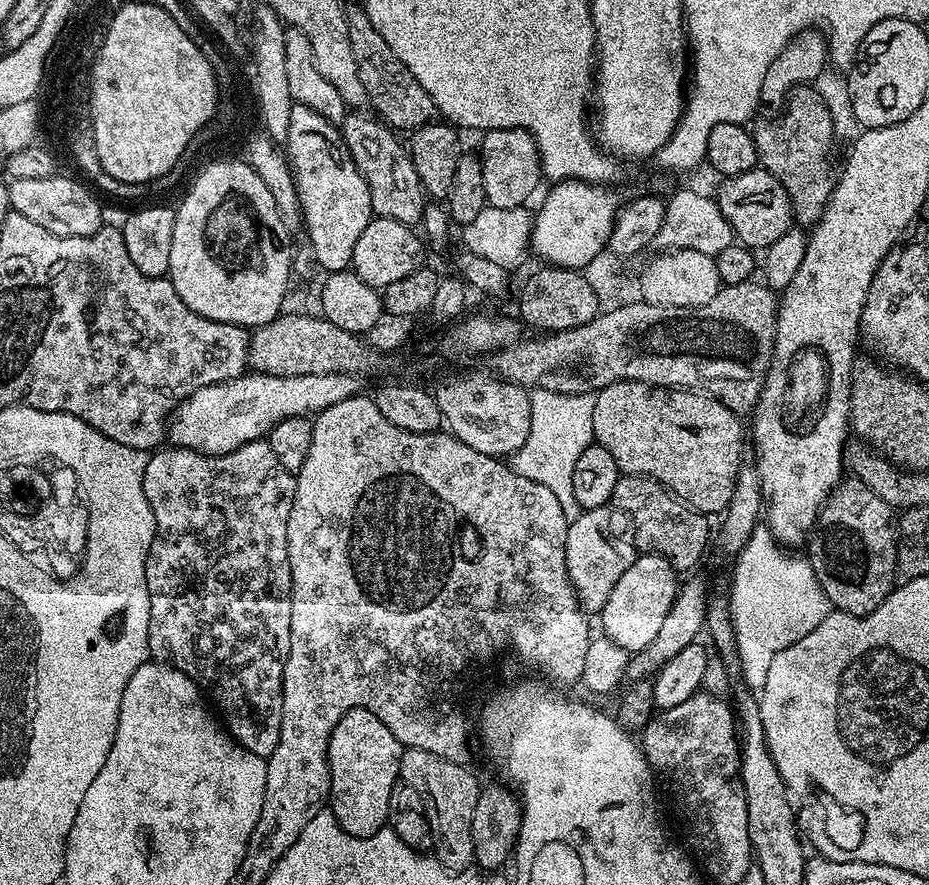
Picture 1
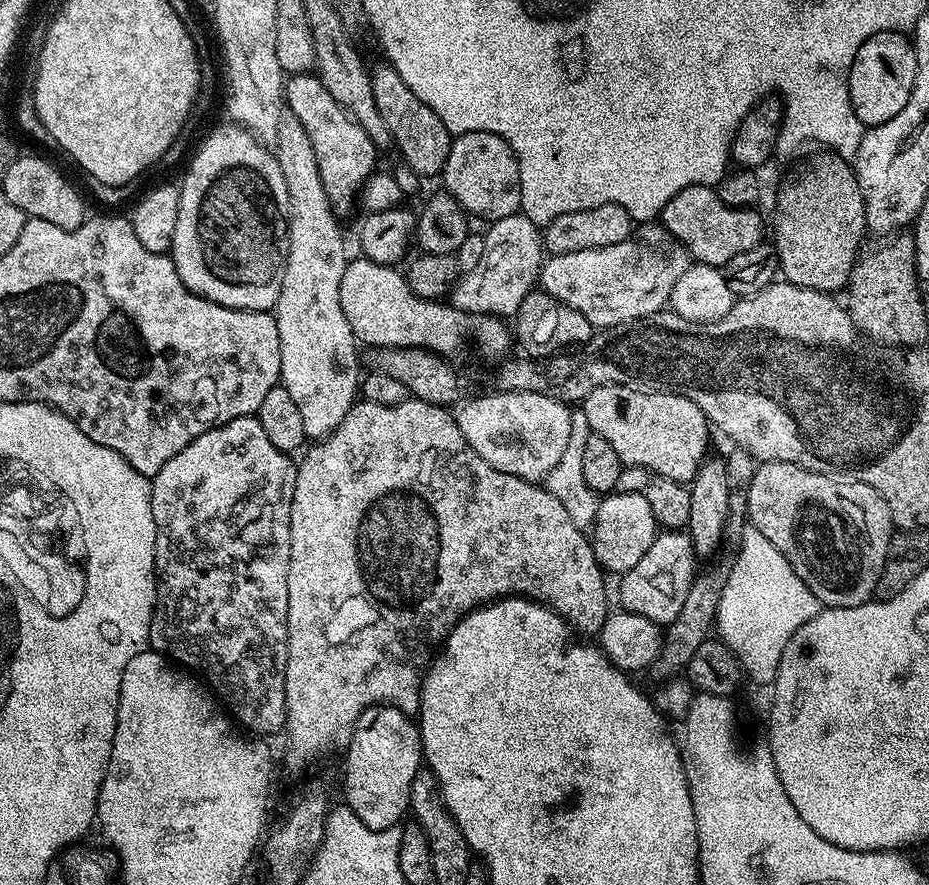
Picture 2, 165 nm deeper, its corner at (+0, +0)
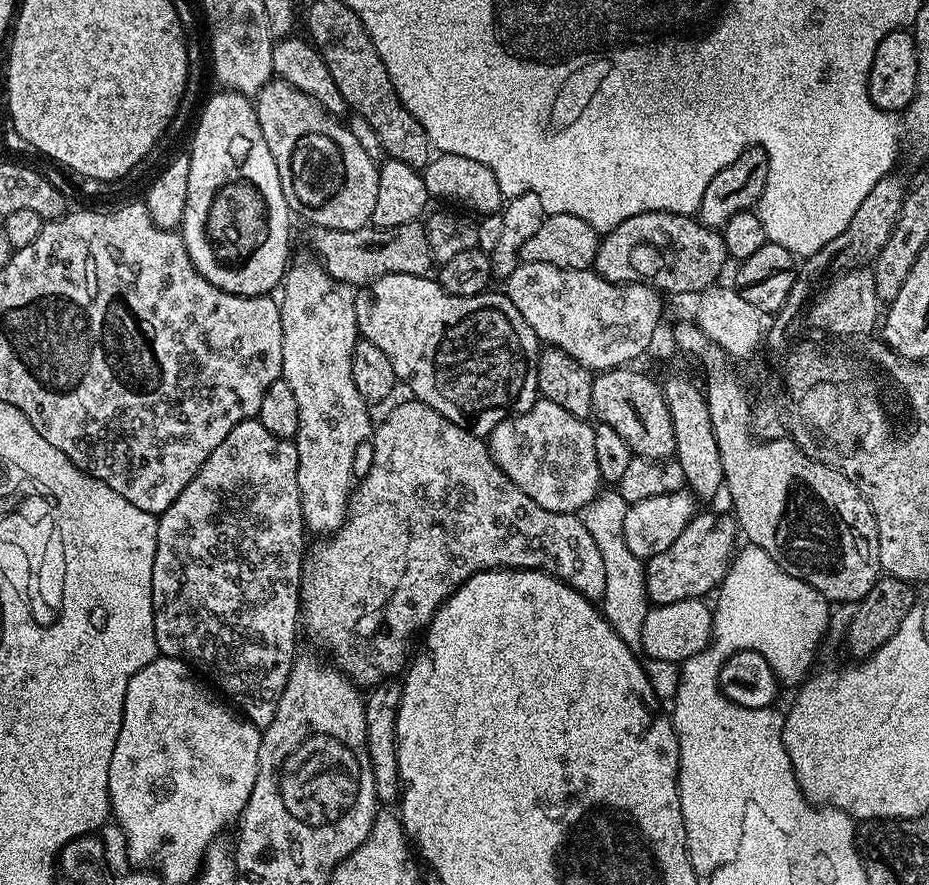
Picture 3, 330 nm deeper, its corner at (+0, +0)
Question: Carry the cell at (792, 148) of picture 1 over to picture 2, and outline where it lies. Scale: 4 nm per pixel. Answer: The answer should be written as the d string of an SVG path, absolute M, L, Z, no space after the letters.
M831 158L832 160L816 160L812 164L812 169L809 172L804 172L800 176L800 180L792 180L789 184L784 184L780 188L780 193L776 196L776 241L774 247L776 250L776 257L780 260L780 272L783 279L787 283L798 286L799 288L809 288L818 292L827 292L829 294L836 294L847 289L848 281L852 279L852 268L856 265L858 253L861 251L860 243L866 237L866 229L868 226L868 219L866 218L866 210L864 209L864 199L862 198L862 190L856 181L856 169L847 159Z

